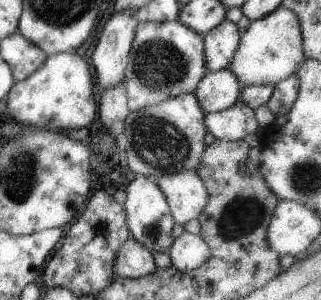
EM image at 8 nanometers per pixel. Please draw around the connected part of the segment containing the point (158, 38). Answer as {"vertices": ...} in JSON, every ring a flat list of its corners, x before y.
{"vertices":[[141,17,129,48,127,65,123,70,129,112,157,106,159,102,175,98,179,94,194,93,201,78,207,74,203,37,187,30,177,19,155,24]]}

